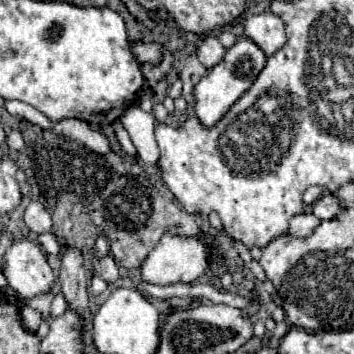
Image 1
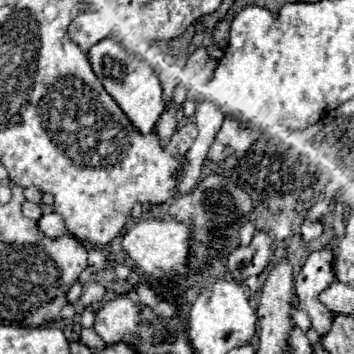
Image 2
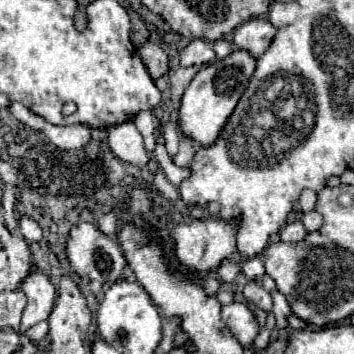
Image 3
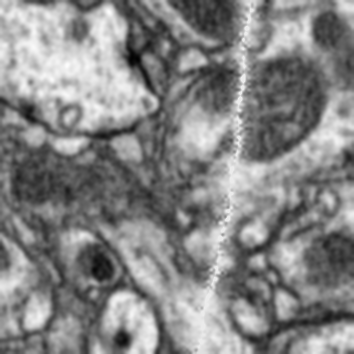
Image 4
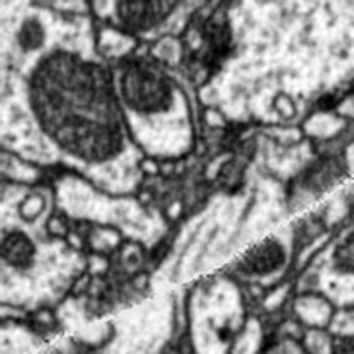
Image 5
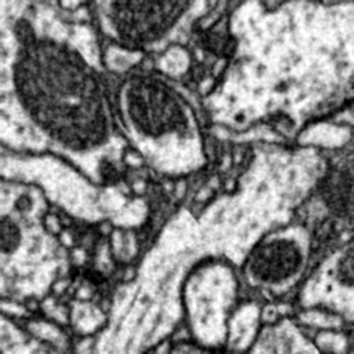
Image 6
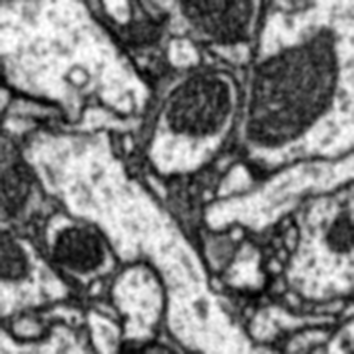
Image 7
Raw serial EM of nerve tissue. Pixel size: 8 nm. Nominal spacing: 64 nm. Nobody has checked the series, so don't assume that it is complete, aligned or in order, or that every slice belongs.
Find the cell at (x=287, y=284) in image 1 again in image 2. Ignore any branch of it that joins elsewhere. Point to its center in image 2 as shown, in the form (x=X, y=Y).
(x=6, y=267)

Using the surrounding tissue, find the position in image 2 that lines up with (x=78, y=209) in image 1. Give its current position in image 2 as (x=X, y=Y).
(x=271, y=206)

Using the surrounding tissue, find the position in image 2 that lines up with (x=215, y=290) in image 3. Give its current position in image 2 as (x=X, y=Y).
(x=134, y=287)

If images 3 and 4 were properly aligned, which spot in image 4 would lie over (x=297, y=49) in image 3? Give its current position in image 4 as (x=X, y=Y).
(x=298, y=42)

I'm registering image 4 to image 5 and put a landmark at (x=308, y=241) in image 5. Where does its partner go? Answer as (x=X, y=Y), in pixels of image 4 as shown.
(x=40, y=246)

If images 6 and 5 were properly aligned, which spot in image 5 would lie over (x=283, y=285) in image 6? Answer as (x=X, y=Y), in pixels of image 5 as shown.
(x=272, y=278)

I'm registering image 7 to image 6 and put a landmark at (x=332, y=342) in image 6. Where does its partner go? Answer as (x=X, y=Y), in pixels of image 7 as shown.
(x=28, y=333)

